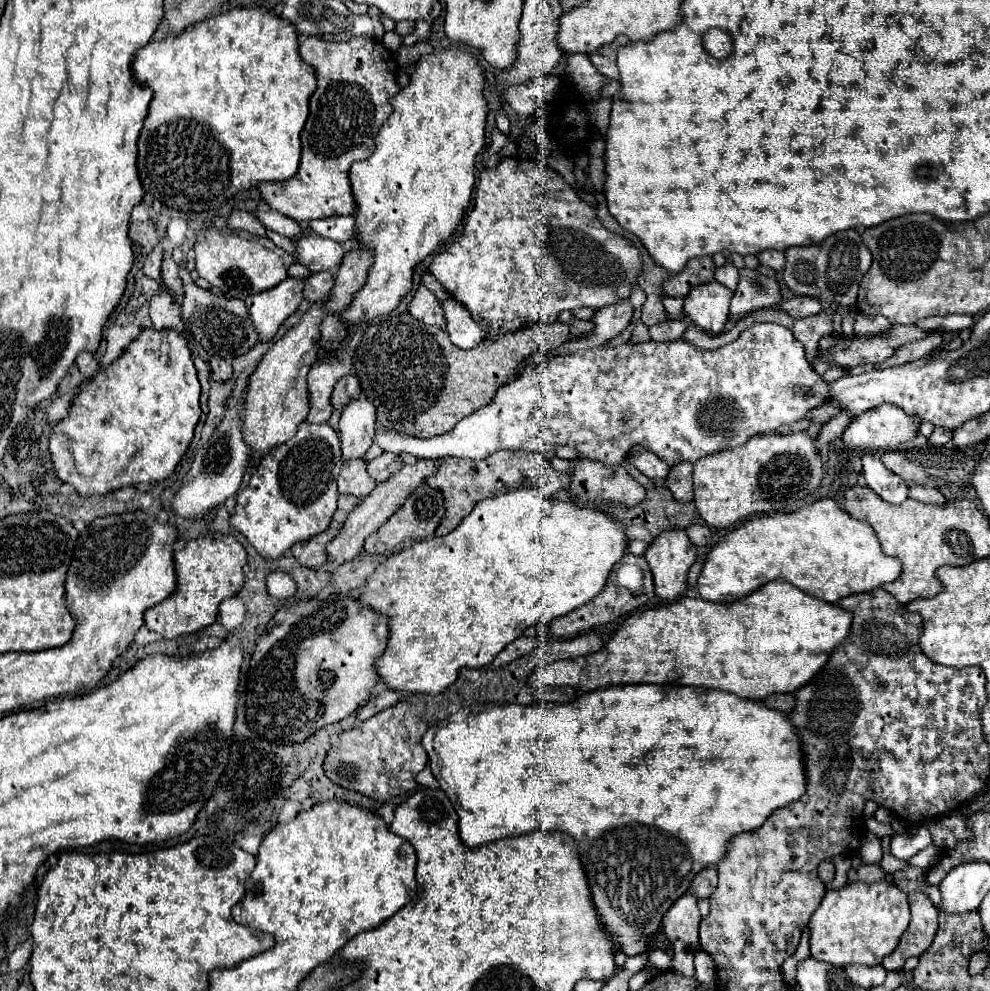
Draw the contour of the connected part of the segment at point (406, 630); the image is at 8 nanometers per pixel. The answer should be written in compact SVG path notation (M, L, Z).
M517 488L517 490L509 490L501 496L481 500L475 506L475 510L467 518L463 518L463 522L453 532L449 532L447 536L441 536L441 538L435 536L435 538L429 538L429 540L421 540L421 542L415 542L409 548L403 548L401 552L387 558L375 570L375 574L367 580L367 584L363 588L363 594L359 594L361 602L365 606L371 606L377 612L387 614L389 616L389 626L391 626L387 650L377 660L377 674L393 690L423 692L423 694L443 692L457 678L461 668L483 668L483 666L487 666L509 642L519 638L525 628L529 628L533 624L549 624L555 618L565 616L565 614L573 612L575 608L583 606L585 602L593 600L597 596L597 592L601 592L605 588L605 582L609 578L611 568L627 554L627 548L629 548L629 538L627 538L625 530L617 528L617 520L613 520L609 514L605 514L597 508L595 510L587 510L585 506L581 508L581 504L573 502L573 500L545 498L537 488Z

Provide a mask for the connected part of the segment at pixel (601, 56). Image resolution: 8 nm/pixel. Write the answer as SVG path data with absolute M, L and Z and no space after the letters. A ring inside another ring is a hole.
M619 36L615 42L601 46L595 54L589 56L589 60L597 66L597 70L601 74L605 74L611 80L617 80L619 78L619 70L617 70L617 64L615 64L615 56L617 56L617 48L625 46L625 44L629 44L629 40Z

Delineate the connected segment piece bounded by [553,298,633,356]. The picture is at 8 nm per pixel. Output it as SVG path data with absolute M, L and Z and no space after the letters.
M625 298L621 302L615 302L611 306L605 306L605 308L599 308L593 316L593 332L585 338L577 338L577 340L571 340L567 342L563 348L559 348L555 354L569 354L569 352L575 352L575 350L589 350L589 348L599 348L601 344L605 344L607 340L615 338L617 334L621 334L629 320L633 316L633 306L631 302Z

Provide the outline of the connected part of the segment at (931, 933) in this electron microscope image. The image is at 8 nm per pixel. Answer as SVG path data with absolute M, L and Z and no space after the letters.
M913 892L909 894L909 904L911 904L909 928L903 934L897 950L883 960L885 970L901 970L905 960L923 954L937 934L937 908L929 900L929 896Z

